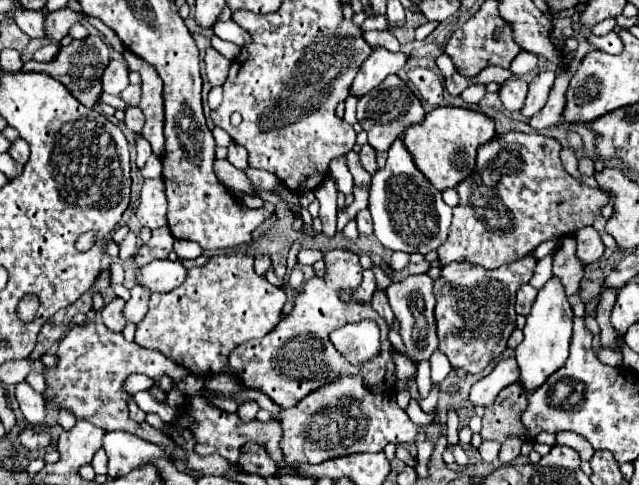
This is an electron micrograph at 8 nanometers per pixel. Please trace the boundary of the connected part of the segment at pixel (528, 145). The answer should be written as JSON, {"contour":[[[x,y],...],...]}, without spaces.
{"contour":[[[509,131],[499,135],[495,141],[489,141],[477,151],[475,171],[457,187],[461,197],[459,205],[453,209],[453,223],[447,241],[439,247],[437,259],[441,267],[453,261],[467,261],[481,265],[483,269],[497,269],[511,261],[519,261],[525,255],[533,253],[537,245],[549,239],[561,239],[579,231],[581,227],[593,225],[601,215],[601,209],[609,203],[609,195],[601,189],[591,189],[577,183],[561,165],[559,159],[561,145],[539,133],[515,133]]]}

